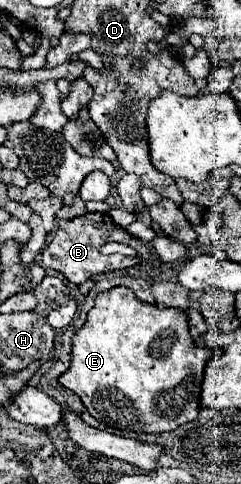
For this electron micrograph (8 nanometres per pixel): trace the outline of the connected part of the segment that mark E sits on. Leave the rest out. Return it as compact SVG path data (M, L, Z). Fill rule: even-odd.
M114 287L106 293L100 293L96 295L96 303L92 307L92 311L88 313L88 319L86 319L86 325L82 325L74 339L72 339L72 361L70 361L70 367L64 375L60 375L60 383L74 391L82 403L86 405L86 409L90 411L92 417L96 417L98 421L114 427L114 429L122 429L122 431L136 431L136 433L164 433L164 431L174 431L176 427L182 425L182 417L190 417L190 421L194 421L198 417L198 411L200 411L200 393L202 393L202 381L204 381L204 369L208 365L208 361L212 359L212 349L202 349L194 343L192 335L190 335L190 329L188 329L188 315L182 311L182 309L174 309L174 307L158 307L158 305L148 305L144 301L140 301L136 297L136 293L130 289L130 287Z

